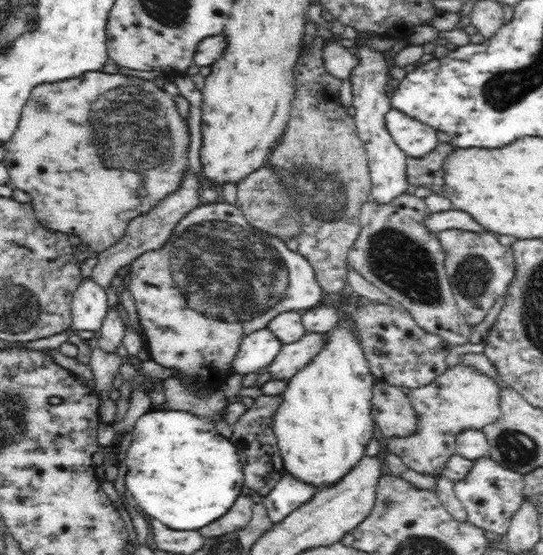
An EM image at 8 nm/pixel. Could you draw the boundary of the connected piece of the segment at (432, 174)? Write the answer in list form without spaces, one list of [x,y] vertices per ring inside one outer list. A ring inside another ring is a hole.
[[[452,141],[439,143],[434,151],[418,159],[407,160],[408,182],[416,187],[428,188],[431,194],[442,195],[444,184],[444,164],[448,157],[456,150]]]

